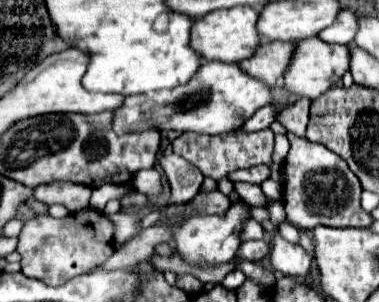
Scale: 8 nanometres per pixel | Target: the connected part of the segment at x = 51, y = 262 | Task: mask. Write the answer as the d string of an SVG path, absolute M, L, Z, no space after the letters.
M76 211L64 219L50 215L38 215L26 221L18 253L22 255L22 273L32 279L40 279L46 285L62 285L74 275L90 273L114 253L114 225L96 211Z

